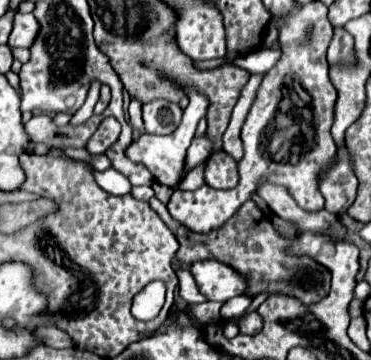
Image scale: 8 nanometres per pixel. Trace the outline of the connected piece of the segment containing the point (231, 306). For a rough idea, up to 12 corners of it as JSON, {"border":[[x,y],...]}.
{"border":[[246,296],[231,298],[221,307],[224,319],[240,317],[251,304]]}

